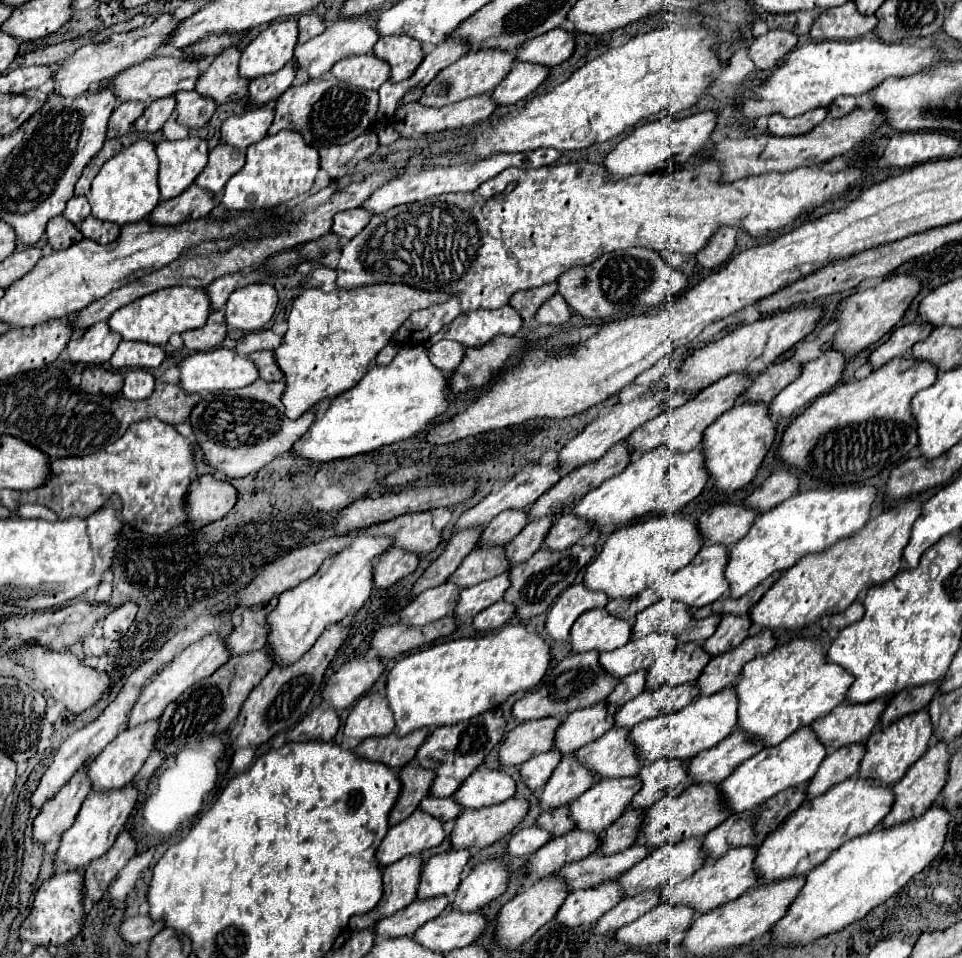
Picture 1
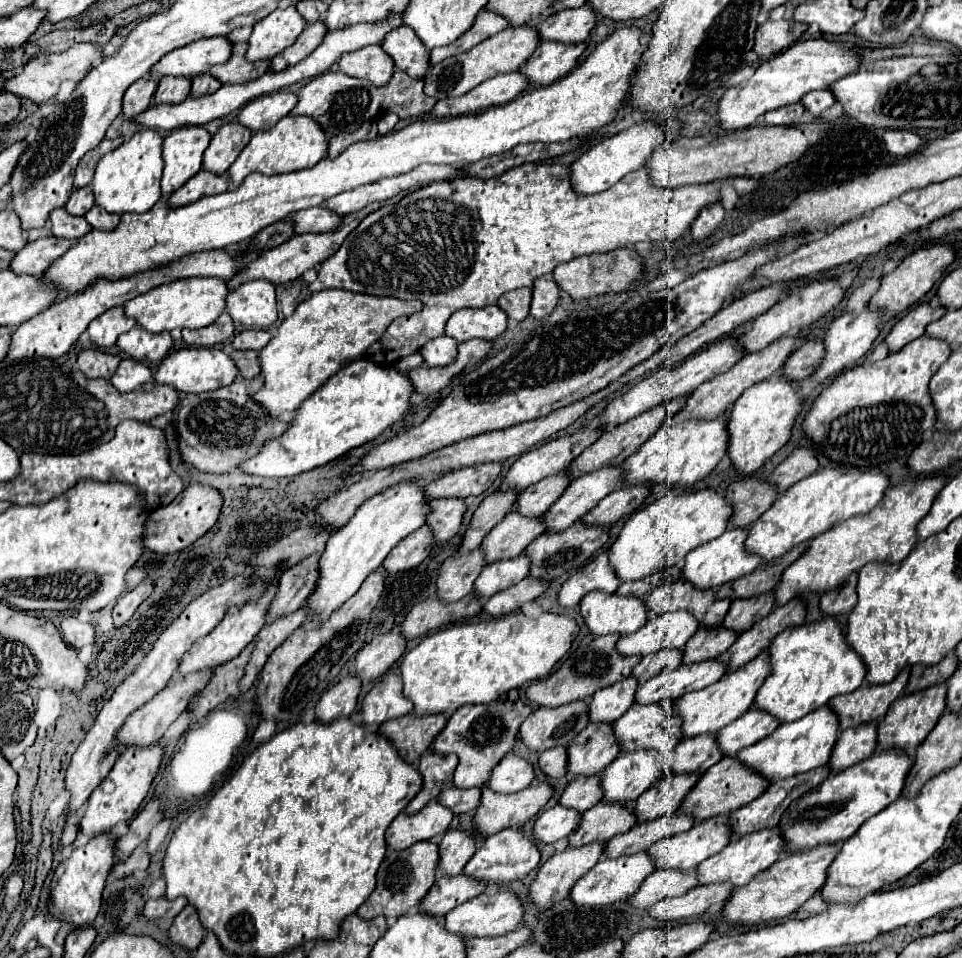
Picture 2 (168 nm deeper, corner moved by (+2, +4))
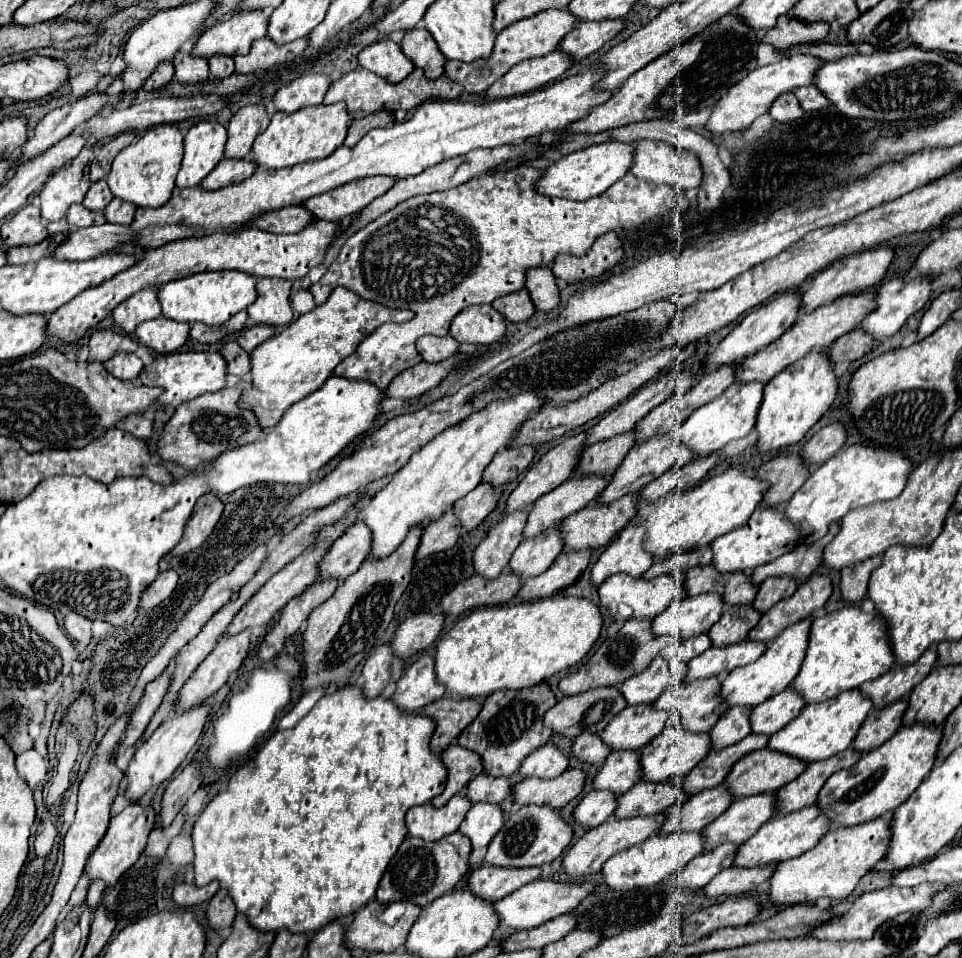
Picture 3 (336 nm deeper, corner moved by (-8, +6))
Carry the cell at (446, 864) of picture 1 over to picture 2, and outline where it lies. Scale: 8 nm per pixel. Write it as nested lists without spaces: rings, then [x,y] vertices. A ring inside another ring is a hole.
[[[448,830],[438,846],[438,874],[458,876],[464,864],[474,856],[474,838],[462,830]]]

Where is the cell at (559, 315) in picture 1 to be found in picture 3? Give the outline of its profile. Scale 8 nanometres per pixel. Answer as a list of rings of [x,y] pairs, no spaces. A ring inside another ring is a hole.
[[[550,266],[544,268],[530,268],[526,272],[526,286],[524,286],[536,306],[536,310],[550,312],[558,306],[558,286],[554,284],[554,274]]]

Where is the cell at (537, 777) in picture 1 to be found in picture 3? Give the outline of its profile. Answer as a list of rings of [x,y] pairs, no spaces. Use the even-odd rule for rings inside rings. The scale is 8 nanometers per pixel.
[[[580,734],[576,740],[574,740],[574,748],[572,748],[574,756],[588,762],[588,764],[594,764],[594,766],[600,766],[606,756],[612,752],[612,748],[600,738],[600,734]]]

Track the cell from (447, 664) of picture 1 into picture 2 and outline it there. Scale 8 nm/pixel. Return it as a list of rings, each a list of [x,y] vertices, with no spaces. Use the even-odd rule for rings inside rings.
[[[518,612],[478,624],[454,624],[426,636],[402,656],[402,694],[414,704],[414,716],[450,716],[464,704],[490,704],[508,690],[544,678],[568,652],[576,634],[576,622],[556,614],[526,618]]]

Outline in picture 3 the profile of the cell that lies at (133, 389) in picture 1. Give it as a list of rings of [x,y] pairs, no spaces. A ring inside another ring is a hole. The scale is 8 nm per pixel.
[[[120,352],[120,354],[114,354],[112,358],[108,358],[104,362],[104,368],[112,376],[116,376],[118,380],[136,380],[136,374],[140,374],[144,364],[142,364],[142,360],[136,354]]]

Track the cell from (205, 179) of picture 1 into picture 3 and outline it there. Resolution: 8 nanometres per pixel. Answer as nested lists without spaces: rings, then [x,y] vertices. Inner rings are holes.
[[[248,104],[240,108],[228,124],[228,142],[224,156],[226,158],[246,158],[252,150],[252,144],[264,128],[268,128],[270,116],[262,104]]]

